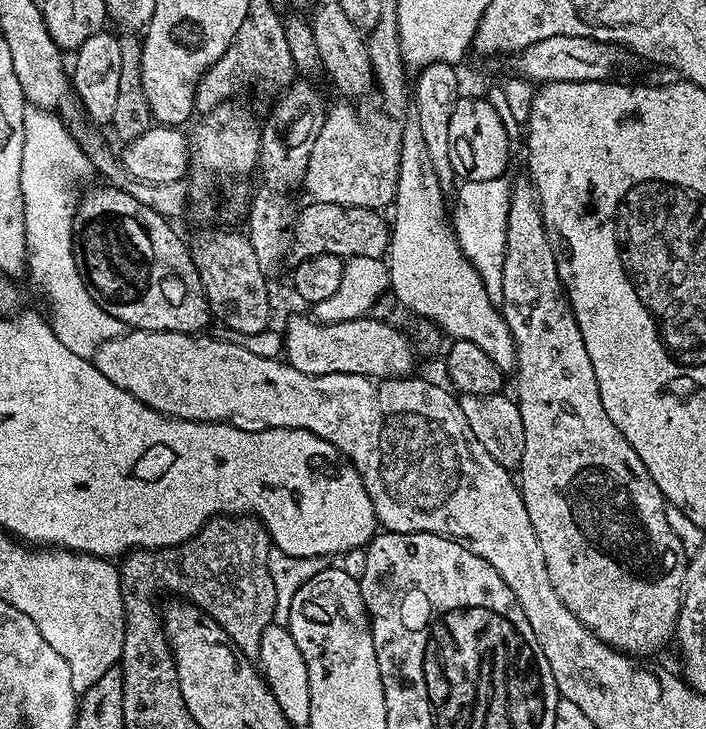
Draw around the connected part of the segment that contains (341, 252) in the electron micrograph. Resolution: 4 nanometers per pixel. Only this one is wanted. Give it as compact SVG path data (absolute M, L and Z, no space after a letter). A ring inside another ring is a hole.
M308 202L301 212L297 211L290 229L290 252L293 261L299 262L311 256L361 256L381 258L388 251L390 224L374 208L347 208L330 202Z

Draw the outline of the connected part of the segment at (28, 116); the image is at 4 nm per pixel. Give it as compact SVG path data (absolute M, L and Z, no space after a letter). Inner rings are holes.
M29 107L24 113L24 133L26 142L22 142L22 206L24 207L24 221L26 222L26 254L30 261L30 276L40 287L40 292L49 300L47 315L58 342L70 350L70 354L95 357L98 346L102 342L110 342L110 338L123 336L126 325L118 322L114 314L106 314L98 302L90 294L86 282L76 265L74 258L74 242L72 241L72 227L76 217L78 192L72 187L76 180L83 178L90 172L87 156L80 148L80 141L75 135L68 133L68 128L59 120L61 117L55 111L47 108Z

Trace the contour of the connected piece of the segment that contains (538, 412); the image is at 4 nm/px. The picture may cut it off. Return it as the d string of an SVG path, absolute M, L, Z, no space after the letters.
M531 179L515 181L510 194L510 210L506 218L506 258L502 266L502 298L498 302L504 321L510 326L512 337L516 343L516 392L514 399L522 414L522 430L526 430L526 446L522 450L522 462L518 469L518 487L524 499L526 514L530 514L530 522L534 526L534 534L538 534L538 546L542 546L542 558L546 558L546 574L550 574L550 586L558 590L558 598L593 634L615 648L617 652L631 654L633 657L644 656L647 652L656 652L664 648L675 637L676 623L680 617L680 599L684 596L684 575L688 569L689 557L683 556L684 544L678 533L672 529L668 516L664 513L666 501L658 490L654 478L646 470L642 458L634 454L634 446L626 442L622 430L610 422L606 410L602 406L602 394L598 394L598 378L594 378L594 365L590 363L590 354L586 354L586 342L582 342L582 330L578 330L578 322L574 318L574 310L568 301L562 282L558 278L556 265L556 249L553 237L544 229L544 219L540 213L540 199L536 197Z

